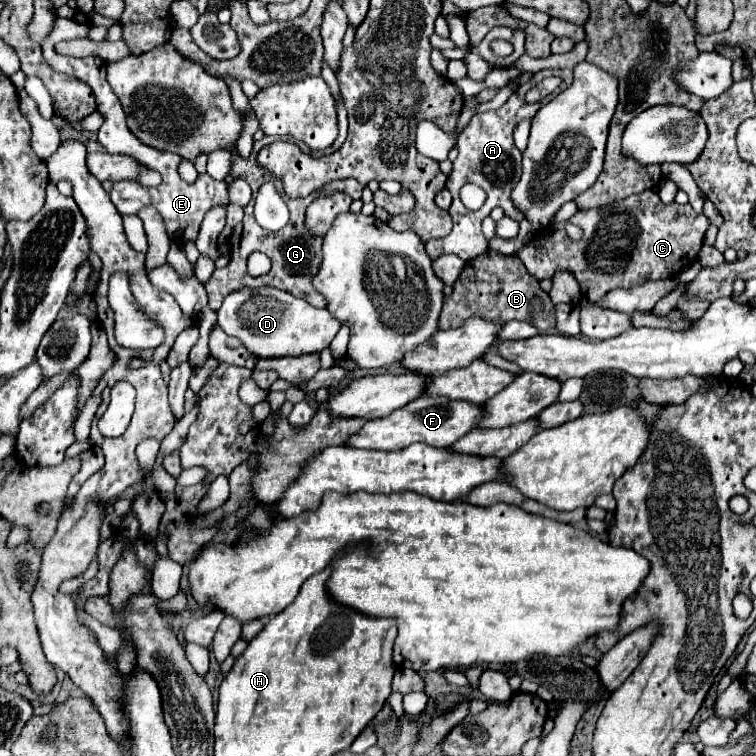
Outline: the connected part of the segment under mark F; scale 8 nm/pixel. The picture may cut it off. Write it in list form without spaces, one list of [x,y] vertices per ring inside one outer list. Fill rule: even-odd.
[[[419,396],[417,400],[405,404],[399,410],[393,410],[393,414],[383,418],[367,420],[349,440],[345,446],[351,448],[373,448],[373,450],[403,450],[405,446],[413,442],[423,442],[435,448],[449,448],[453,442],[457,442],[461,436],[471,432],[471,428],[481,420],[481,406],[467,404],[467,402],[455,402],[447,398],[429,398]]]

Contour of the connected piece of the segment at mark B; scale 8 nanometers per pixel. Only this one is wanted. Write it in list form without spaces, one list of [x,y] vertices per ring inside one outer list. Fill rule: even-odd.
[[[487,250],[465,264],[461,276],[453,284],[453,294],[445,298],[441,308],[439,330],[461,328],[461,324],[473,316],[493,320],[495,324],[521,320],[533,324],[539,332],[553,332],[555,328],[553,304],[549,294],[541,290],[539,280],[529,276],[525,264],[521,264],[517,256],[505,256],[495,250]]]

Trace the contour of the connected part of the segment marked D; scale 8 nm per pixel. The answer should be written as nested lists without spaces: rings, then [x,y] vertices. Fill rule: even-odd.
[[[265,286],[265,288],[243,288],[229,294],[217,312],[219,326],[239,338],[259,358],[281,358],[281,356],[303,356],[321,352],[331,344],[341,328],[341,322],[329,312],[305,304],[305,300],[291,296],[289,292]]]

